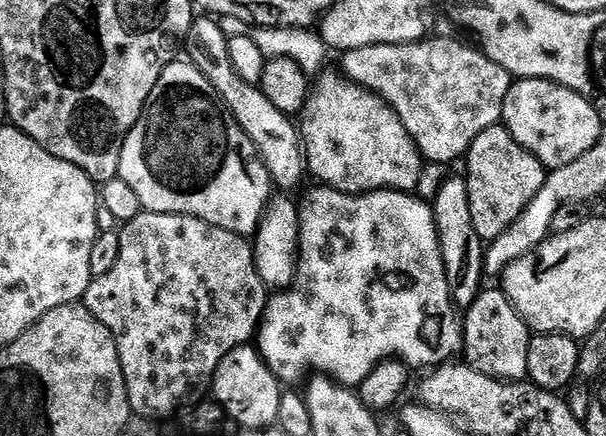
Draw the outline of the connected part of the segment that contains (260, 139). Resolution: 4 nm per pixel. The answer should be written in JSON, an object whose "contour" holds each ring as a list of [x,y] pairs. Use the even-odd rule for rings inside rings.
{"contour":[[[212,17],[200,18],[193,22],[186,40],[187,62],[194,64],[208,78],[234,121],[238,121],[240,128],[250,137],[260,160],[270,173],[273,184],[281,192],[291,193],[290,191],[306,178],[306,156],[297,124],[289,116],[274,109],[270,97],[266,97],[257,84],[247,83],[238,77],[230,61],[229,38],[224,35],[219,22]]]}

